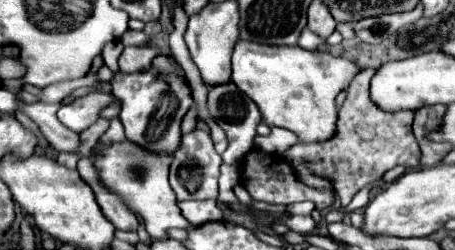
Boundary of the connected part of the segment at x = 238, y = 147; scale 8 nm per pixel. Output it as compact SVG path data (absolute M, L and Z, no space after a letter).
M227 82L227 84L219 84L219 86L209 90L207 108L209 108L209 114L227 132L227 138L229 138L229 148L223 152L223 162L225 164L233 164L233 166L239 164L241 158L251 150L253 138L257 136L257 126L261 122L261 112L257 108L257 104L247 94L243 94L235 84Z

